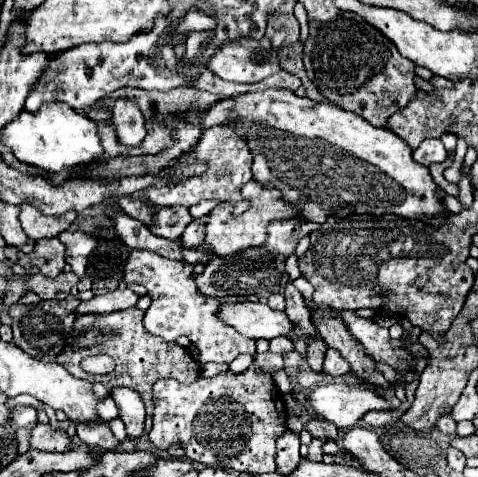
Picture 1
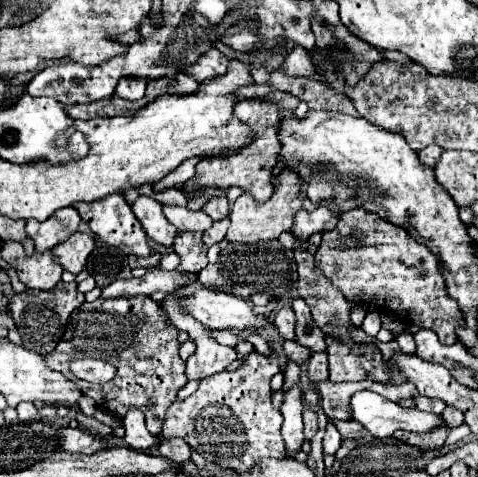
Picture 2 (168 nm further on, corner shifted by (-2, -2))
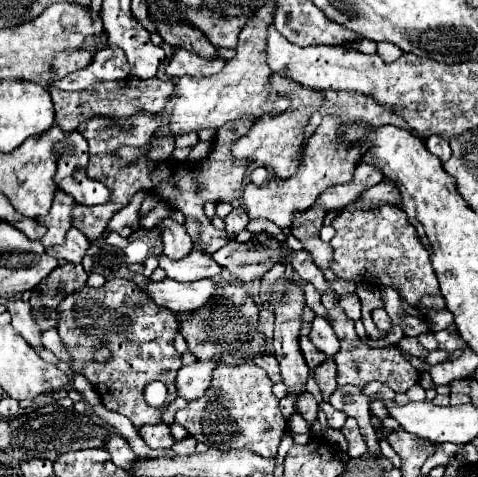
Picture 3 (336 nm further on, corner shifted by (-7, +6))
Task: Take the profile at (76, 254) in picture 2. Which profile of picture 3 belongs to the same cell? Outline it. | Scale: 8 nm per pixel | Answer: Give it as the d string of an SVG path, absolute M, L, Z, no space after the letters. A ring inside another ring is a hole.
M75 226L67 232L67 240L63 246L53 246L53 248L47 248L47 254L57 258L57 260L65 260L65 262L73 262L73 264L79 264L85 256L89 248L89 240L83 232L79 232Z

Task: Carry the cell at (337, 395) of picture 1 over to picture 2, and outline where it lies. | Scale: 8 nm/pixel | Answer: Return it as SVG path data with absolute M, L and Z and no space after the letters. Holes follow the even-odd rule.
M356 392L350 400L350 412L374 438L390 438L396 430L430 432L446 424L440 414L402 408L376 392Z

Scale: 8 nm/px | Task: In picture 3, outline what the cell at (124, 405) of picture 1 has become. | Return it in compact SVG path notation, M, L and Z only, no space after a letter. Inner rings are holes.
M155 424L155 426L143 426L139 430L141 438L145 440L145 444L149 448L157 448L157 450L163 450L163 448L169 448L175 444L171 432L169 432L169 426L167 424Z

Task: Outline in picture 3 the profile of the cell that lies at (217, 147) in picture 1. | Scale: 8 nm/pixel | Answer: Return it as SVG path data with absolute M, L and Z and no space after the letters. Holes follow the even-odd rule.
M273 74L269 80L271 88L279 94L279 96L289 96L291 100L291 108L285 110L283 114L277 116L263 116L259 118L249 134L241 136L239 140L235 140L235 144L231 144L231 156L235 156L237 160L251 160L251 162L259 162L265 168L269 168L277 178L289 178L295 174L297 166L299 166L299 158L301 158L301 144L303 144L303 128L309 122L309 116L319 110L321 102L321 94L317 90L311 88L303 88L299 84L295 84L293 80Z

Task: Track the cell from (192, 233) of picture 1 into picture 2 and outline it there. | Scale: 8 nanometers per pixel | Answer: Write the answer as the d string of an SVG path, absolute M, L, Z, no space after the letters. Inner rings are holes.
M224 218L224 220L220 220L220 222L214 222L214 226L208 230L208 232L204 232L204 244L210 248L210 246L214 246L214 244L220 244L222 240L224 240L224 236L226 236L226 230L228 230L228 226L230 226L230 220L228 218Z

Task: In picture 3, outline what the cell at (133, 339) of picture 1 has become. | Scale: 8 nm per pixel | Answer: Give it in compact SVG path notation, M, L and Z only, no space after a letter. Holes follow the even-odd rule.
M113 278L107 280L101 288L81 288L73 294L69 294L61 304L59 304L59 336L63 346L67 348L69 356L71 356L71 370L75 374L83 374L95 388L97 396L101 398L101 402L109 408L115 410L123 416L127 416L135 428L141 428L145 424L161 424L161 408L151 408L145 398L143 398L143 388L153 382L153 380L161 380L167 388L169 388L169 398L167 404L173 402L177 398L175 392L175 372L183 366L181 354L175 350L173 340L179 332L179 322L177 316L163 308L157 306L133 280L123 280L123 278ZM99 348L107 348L109 350L109 360L107 362L95 362L93 352Z

